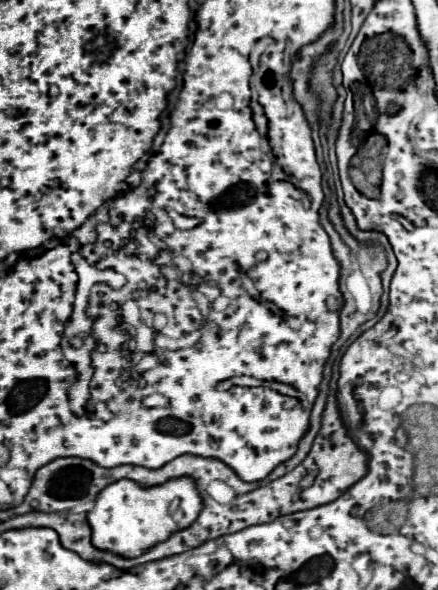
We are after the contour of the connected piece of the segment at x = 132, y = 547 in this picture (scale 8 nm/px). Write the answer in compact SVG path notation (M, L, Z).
M187 476L169 480L159 486L141 486L133 480L117 480L105 486L95 496L95 506L91 512L87 512L89 526L93 530L91 540L97 550L113 552L125 558L137 558L149 552L153 544L161 544L175 532L191 526L199 516L201 508L203 500L199 498L197 484Z

